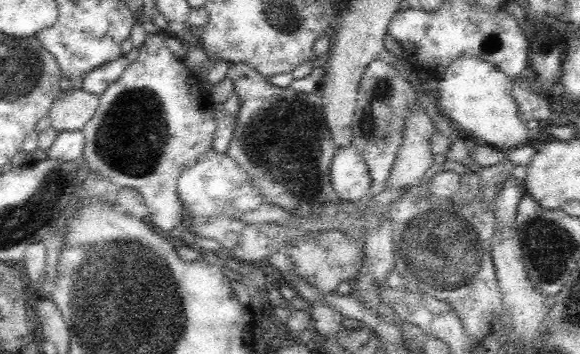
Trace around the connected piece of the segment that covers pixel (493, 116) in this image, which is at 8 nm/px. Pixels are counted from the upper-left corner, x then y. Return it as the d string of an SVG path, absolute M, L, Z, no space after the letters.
M461 55L461 57L451 61L449 67L445 69L445 73L438 80L435 105L458 130L470 132L473 136L483 139L489 146L503 151L526 144L529 141L530 130L523 119L520 119L517 103L513 97L511 89L513 81L505 73L499 71L496 65L481 59L478 55Z

